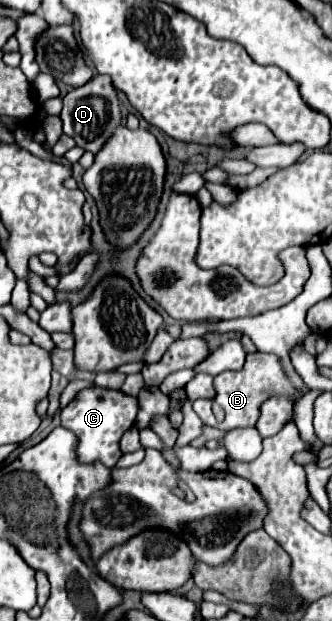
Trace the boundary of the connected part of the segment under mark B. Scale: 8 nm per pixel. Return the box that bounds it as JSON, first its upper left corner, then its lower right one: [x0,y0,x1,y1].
[193,353,303,431]

